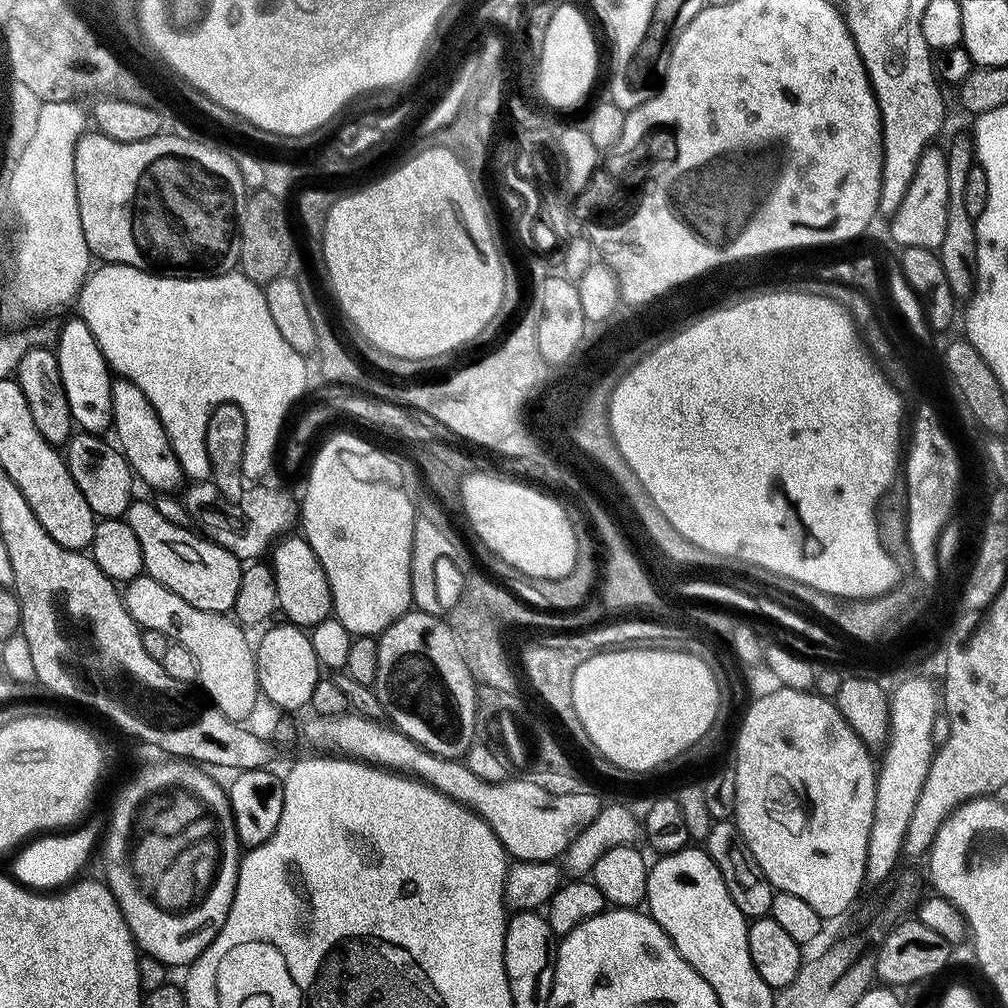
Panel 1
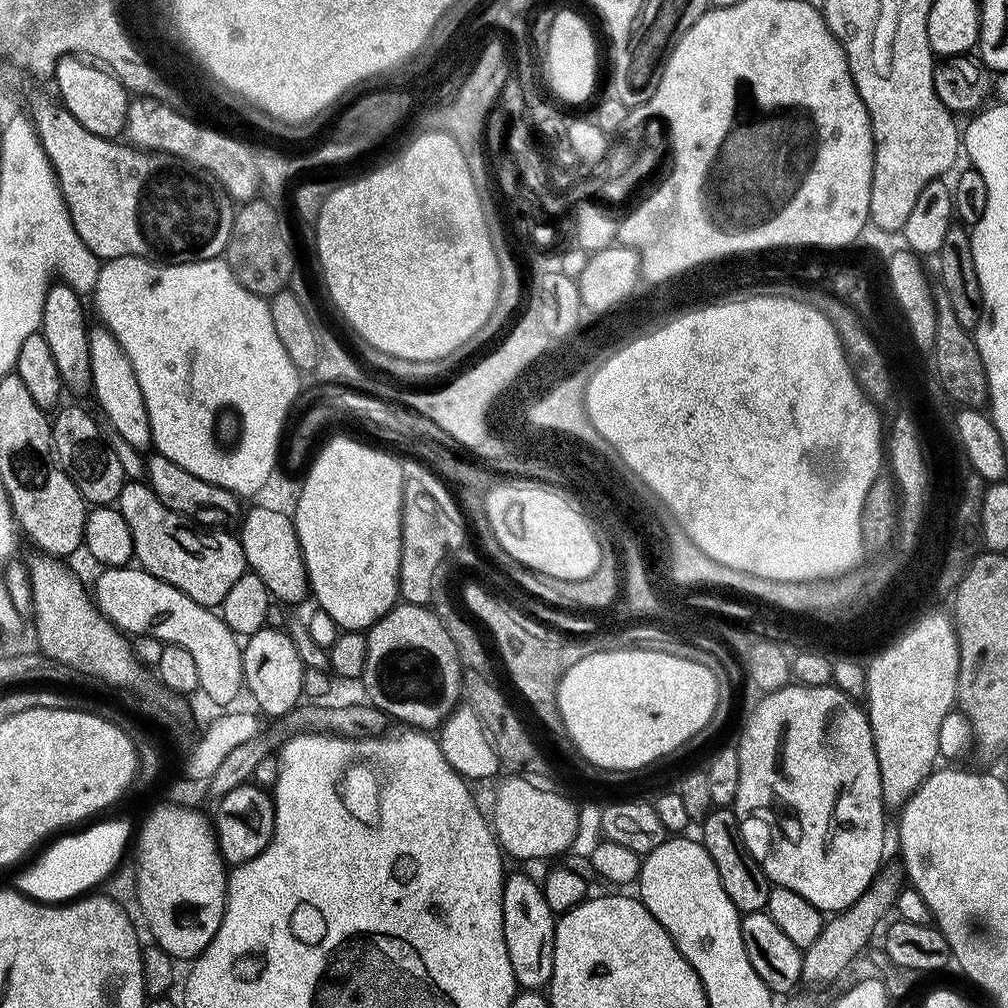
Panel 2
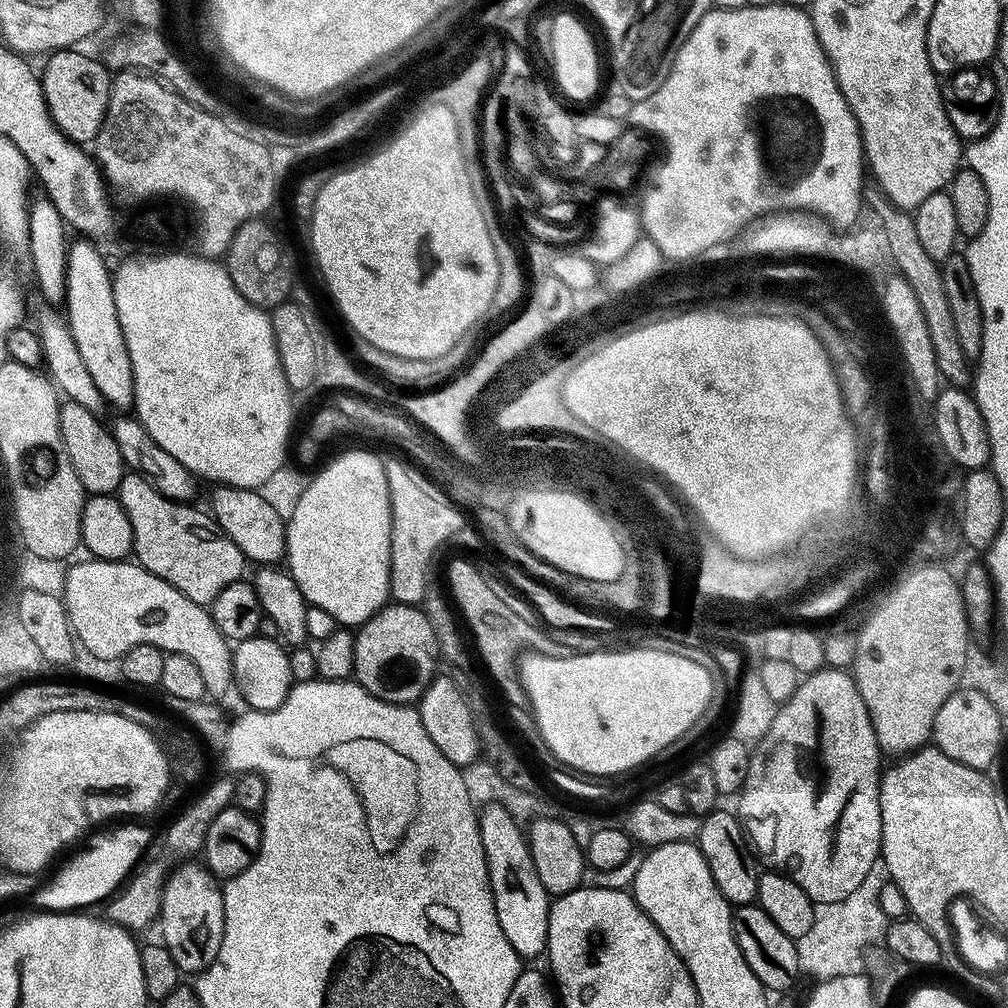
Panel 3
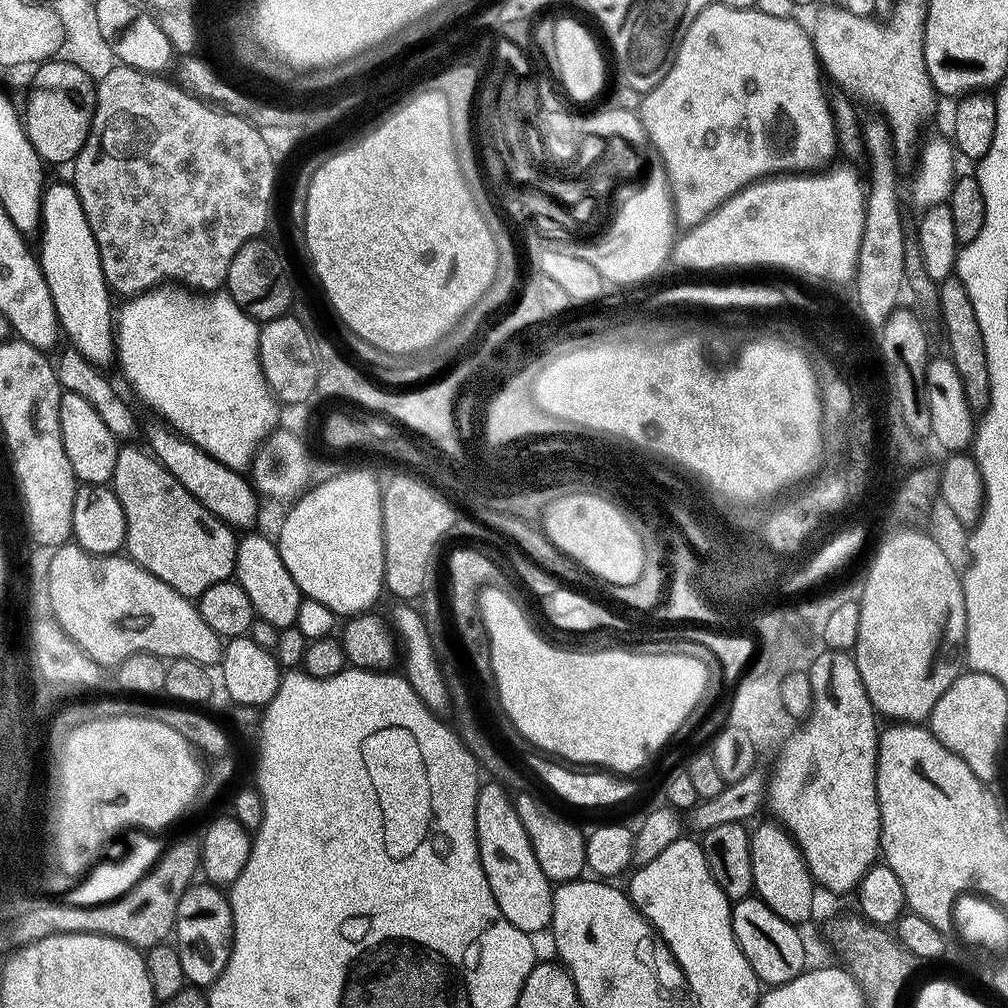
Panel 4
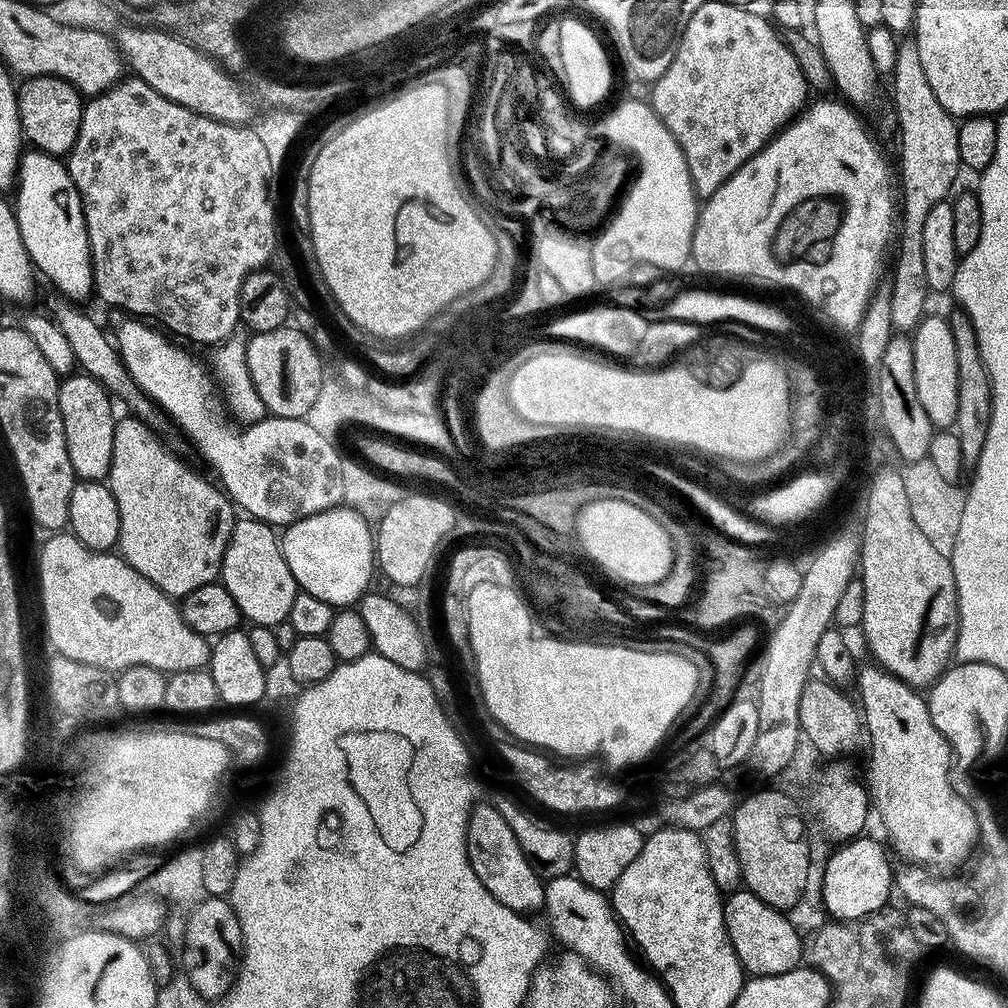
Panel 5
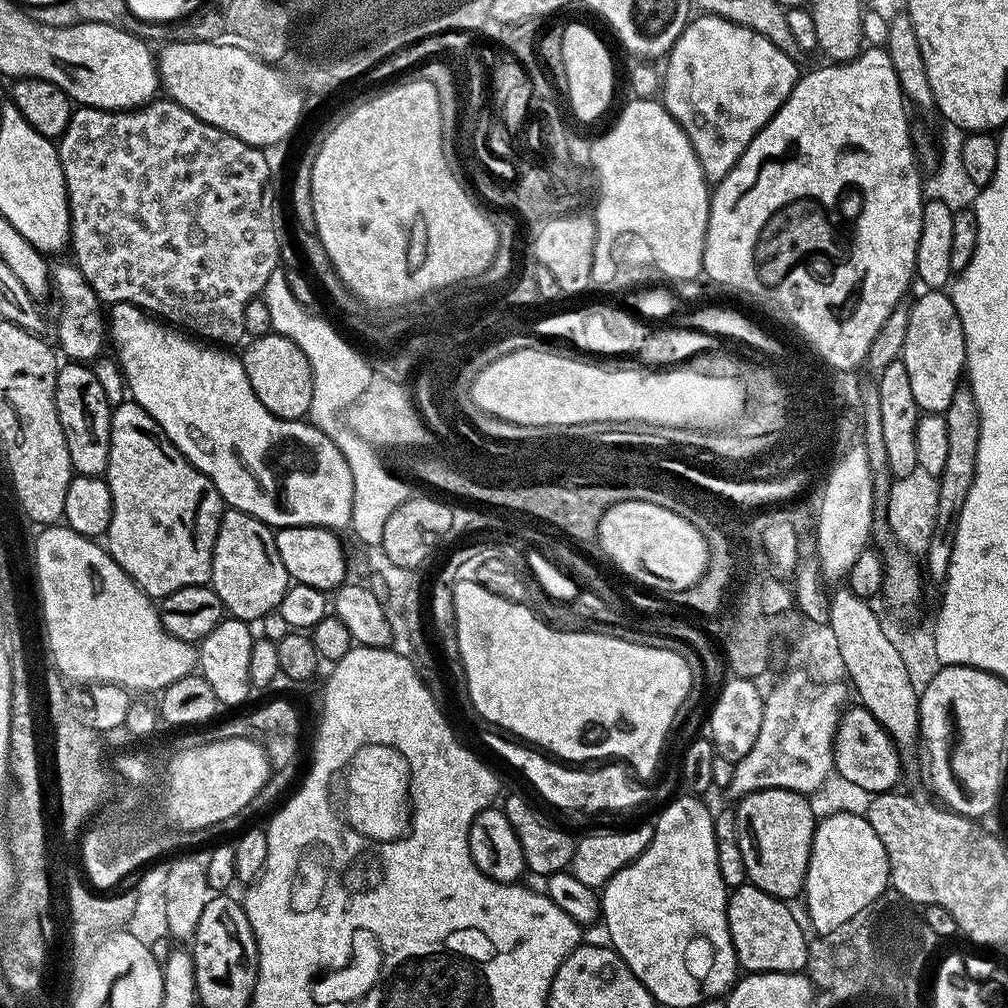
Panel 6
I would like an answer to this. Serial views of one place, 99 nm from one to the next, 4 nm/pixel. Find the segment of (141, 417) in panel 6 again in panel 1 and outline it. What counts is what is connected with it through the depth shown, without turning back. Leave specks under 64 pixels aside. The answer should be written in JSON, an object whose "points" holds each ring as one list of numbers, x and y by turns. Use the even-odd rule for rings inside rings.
{"points":[[133,499,126,519,138,538,138,546,142,546,142,562,147,576,162,582,166,590,174,590,178,598,190,602,190,606,198,606,198,610,221,614,233,611,234,598,238,598,238,582,244,573,242,561,234,553,191,527,175,524,148,500]]}

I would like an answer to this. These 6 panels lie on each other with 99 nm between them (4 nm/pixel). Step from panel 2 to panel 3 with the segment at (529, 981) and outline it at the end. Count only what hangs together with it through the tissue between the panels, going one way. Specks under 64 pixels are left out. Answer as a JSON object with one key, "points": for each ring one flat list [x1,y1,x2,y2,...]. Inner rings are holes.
{"points":[[497,803,483,805,479,809,478,819,498,926,502,926,502,934,506,934,522,958,543,957,548,946,550,897,546,886,542,886,538,879,538,870,534,870,525,829,520,822,514,820,510,811]]}

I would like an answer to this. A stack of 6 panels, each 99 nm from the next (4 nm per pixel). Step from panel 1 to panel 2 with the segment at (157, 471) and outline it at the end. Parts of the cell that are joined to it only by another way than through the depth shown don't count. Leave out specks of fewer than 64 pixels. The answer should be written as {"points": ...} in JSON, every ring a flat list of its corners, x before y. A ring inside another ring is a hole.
{"points":[[96,326,89,331,88,345,92,374,90,392,96,395,96,404,101,412,99,415,121,434,123,441,130,442,132,447,139,450,147,449,152,443,150,414,146,414,146,398,142,398,142,386,138,386,138,374,134,374,130,358,126,358,114,334,104,326]]}

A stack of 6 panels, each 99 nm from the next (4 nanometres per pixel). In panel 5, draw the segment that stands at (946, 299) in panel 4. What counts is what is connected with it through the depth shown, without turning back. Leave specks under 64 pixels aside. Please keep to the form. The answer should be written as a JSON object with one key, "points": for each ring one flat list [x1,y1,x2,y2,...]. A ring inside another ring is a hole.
{"points":[[956,310,948,320,950,330,954,334,954,350,958,350,958,414,954,431,958,442,962,442,962,458,965,465,975,466,980,460,982,446,986,442,986,434,992,421,992,383,990,374,982,362,978,334,963,311]]}

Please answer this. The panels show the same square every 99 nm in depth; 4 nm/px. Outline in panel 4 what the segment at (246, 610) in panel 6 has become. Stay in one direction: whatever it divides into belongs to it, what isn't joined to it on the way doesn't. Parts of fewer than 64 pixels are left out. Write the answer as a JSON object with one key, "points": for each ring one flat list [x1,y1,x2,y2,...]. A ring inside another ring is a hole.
{"points":[[252,534,241,535,236,545,236,571,234,579,237,584,242,586,242,590,246,590,246,595,250,598,250,602,254,602,254,610,257,617,272,623,279,630,293,627,298,618,298,606,302,599,301,590,294,582,290,570,286,570,286,562,282,562,282,554,279,547,273,541,271,544,264,536,248,535]]}

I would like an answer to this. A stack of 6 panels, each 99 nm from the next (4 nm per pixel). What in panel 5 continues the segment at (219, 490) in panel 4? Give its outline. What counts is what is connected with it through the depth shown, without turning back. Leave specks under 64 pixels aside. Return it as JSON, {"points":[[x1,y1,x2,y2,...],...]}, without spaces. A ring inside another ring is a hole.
{"points":[[60,302,54,313,55,324,60,328,62,334,66,336,70,347,73,351,73,358,77,365,80,364,87,375,93,376,97,382,108,392,109,396,117,401,125,400,128,403,127,411,135,416,137,420,148,425,153,430,161,430,160,428,169,427,170,421,163,412,157,408,156,403,140,389,134,382,134,378,130,378,130,374,126,370,126,366,122,362,120,353,117,352,115,343,111,339,104,337,104,332,83,312,83,307,77,306,72,302]]}

